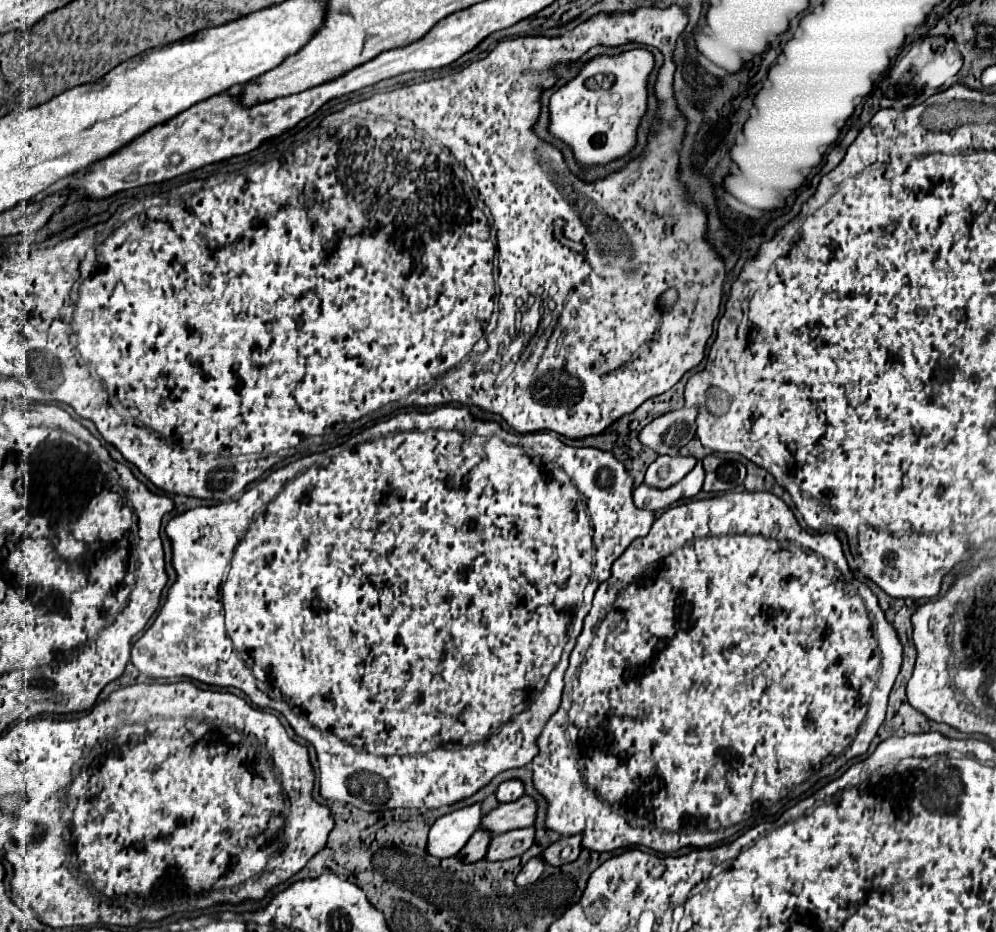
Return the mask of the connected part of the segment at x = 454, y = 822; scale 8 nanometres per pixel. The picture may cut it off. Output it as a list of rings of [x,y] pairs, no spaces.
[[[479,802],[437,818],[429,832],[427,850],[439,858],[459,854],[459,850],[467,844],[473,832],[479,830],[481,818],[483,814]]]

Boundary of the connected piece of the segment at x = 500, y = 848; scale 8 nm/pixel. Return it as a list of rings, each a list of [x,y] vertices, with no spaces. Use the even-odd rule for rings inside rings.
[[[535,828],[509,830],[507,834],[497,834],[491,840],[487,850],[487,860],[507,860],[513,856],[521,856],[535,842]]]

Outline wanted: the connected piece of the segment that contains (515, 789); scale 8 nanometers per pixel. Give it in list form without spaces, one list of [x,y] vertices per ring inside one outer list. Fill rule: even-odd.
[[[505,780],[497,788],[497,800],[499,802],[513,802],[513,800],[521,798],[523,794],[525,794],[525,788],[523,788],[521,780]]]

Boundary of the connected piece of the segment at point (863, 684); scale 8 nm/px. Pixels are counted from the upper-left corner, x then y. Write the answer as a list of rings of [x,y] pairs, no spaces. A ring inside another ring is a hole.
[[[746,490],[726,492],[721,496],[713,496],[713,498],[705,498],[705,500],[691,500],[687,504],[665,510],[653,522],[651,532],[643,538],[635,538],[631,542],[631,546],[619,556],[619,560],[615,560],[611,578],[605,580],[597,588],[595,598],[593,598],[593,608],[585,617],[582,632],[570,654],[569,670],[565,672],[563,702],[561,702],[559,710],[547,720],[545,730],[541,732],[541,736],[537,740],[539,754],[533,758],[531,768],[533,768],[535,788],[549,802],[547,826],[563,836],[583,832],[583,848],[597,850],[597,852],[611,852],[611,850],[627,848],[633,844],[641,844],[641,846],[657,850],[657,852],[675,852],[683,846],[709,846],[709,844],[717,844],[717,842],[741,832],[743,828],[753,826],[757,822],[757,818],[763,818],[777,800],[785,798],[795,786],[805,782],[811,774],[819,772],[827,762],[833,762],[831,764],[831,772],[833,772],[833,768],[835,770],[841,768],[843,764],[847,764],[847,760],[865,754],[873,736],[877,734],[877,728],[881,726],[881,722],[885,718],[887,698],[889,698],[889,692],[891,692],[893,682],[901,668],[903,648],[899,644],[895,628],[885,620],[885,614],[879,608],[877,598],[871,594],[871,614],[867,614],[867,604],[865,604],[867,588],[865,588],[865,592],[859,592],[857,588],[861,588],[863,584],[859,584],[851,576],[851,572],[847,576],[843,572],[849,572],[849,568],[845,564],[845,556],[843,556],[841,542],[837,540],[837,536],[829,534],[829,532],[827,534],[805,532],[797,524],[789,506],[771,492],[748,492]],[[719,534],[763,534],[763,536],[719,536]],[[657,560],[659,560],[659,564],[655,564],[655,572],[651,572],[651,576],[647,576],[647,580],[643,580],[643,576],[639,576],[639,574]],[[863,688],[873,688],[873,690],[871,690],[871,694],[865,694]]]

